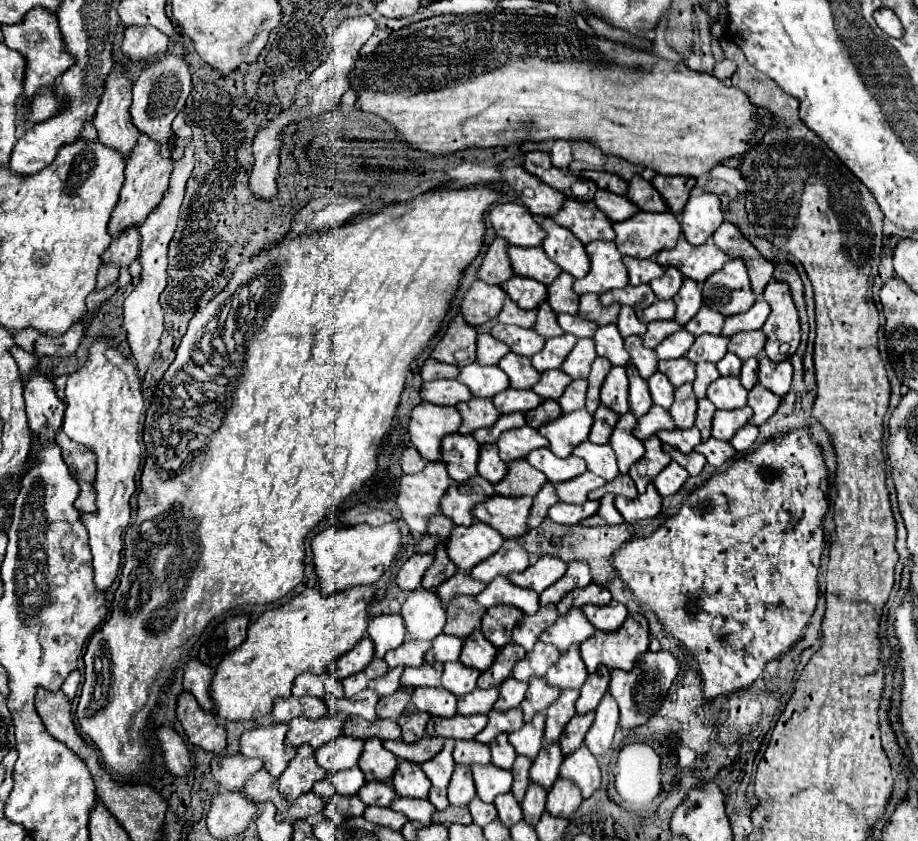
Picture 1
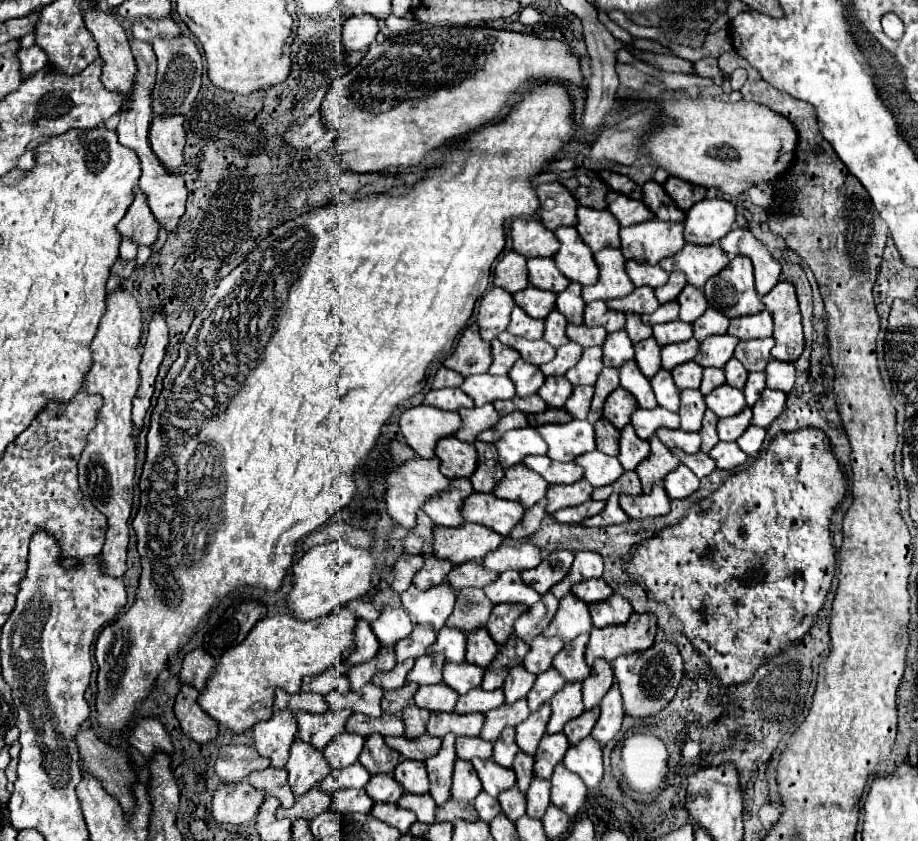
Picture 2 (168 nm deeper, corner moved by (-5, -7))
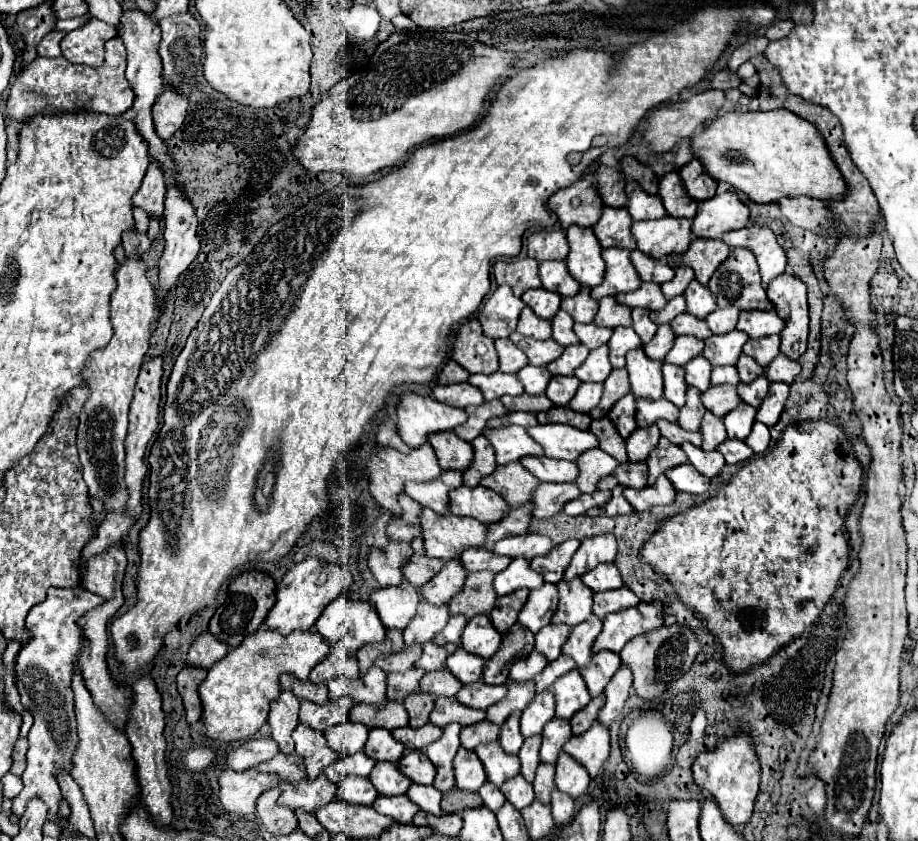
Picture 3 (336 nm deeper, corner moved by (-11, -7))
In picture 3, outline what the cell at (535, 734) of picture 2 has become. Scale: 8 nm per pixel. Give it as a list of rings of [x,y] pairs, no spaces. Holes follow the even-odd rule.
[[[545,690],[543,694],[535,694],[531,706],[523,710],[521,716],[521,734],[525,738],[541,734],[543,726],[555,716],[555,698],[551,690]]]

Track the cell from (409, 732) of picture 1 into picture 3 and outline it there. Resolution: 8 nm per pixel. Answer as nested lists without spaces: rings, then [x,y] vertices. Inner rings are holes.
[[[415,692],[415,694],[411,694],[411,698],[405,698],[403,704],[409,712],[409,726],[411,728],[419,728],[429,722],[433,702],[435,702],[435,698],[431,698],[431,694],[423,694],[423,692]]]

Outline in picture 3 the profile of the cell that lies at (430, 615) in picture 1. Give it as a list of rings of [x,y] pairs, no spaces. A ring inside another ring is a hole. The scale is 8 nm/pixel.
[[[449,560],[445,562],[443,570],[439,570],[439,574],[435,574],[435,578],[421,588],[421,598],[433,606],[443,606],[463,588],[465,576],[467,572],[463,570],[461,562]]]

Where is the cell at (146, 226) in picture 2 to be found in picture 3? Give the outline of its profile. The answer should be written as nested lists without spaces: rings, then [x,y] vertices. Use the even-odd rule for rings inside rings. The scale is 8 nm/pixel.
[[[149,158],[149,168],[143,178],[141,188],[133,196],[133,204],[145,208],[147,212],[153,212],[157,218],[163,214],[163,204],[165,204],[165,194],[167,194],[167,184],[165,184],[165,174],[161,166],[155,162],[155,158]]]

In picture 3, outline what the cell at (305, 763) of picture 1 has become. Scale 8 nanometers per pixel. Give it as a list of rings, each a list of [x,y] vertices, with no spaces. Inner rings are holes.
[[[299,724],[293,730],[293,740],[295,740],[295,752],[299,756],[303,756],[305,760],[305,768],[307,768],[307,776],[309,780],[317,778],[331,762],[335,762],[339,756],[327,746],[325,738],[321,732]]]

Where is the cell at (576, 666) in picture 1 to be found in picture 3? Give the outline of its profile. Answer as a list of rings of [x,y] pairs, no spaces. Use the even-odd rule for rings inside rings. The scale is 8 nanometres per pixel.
[[[591,614],[591,618],[587,618],[587,622],[581,622],[579,626],[575,626],[571,630],[571,636],[563,644],[563,654],[571,656],[579,668],[589,666],[591,646],[595,642],[595,638],[599,636],[601,626],[603,626],[601,618],[595,618],[595,614]]]

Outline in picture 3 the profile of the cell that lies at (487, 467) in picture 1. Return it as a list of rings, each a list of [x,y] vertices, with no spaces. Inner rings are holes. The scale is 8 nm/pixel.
[[[485,436],[475,438],[471,442],[471,446],[473,446],[473,462],[463,472],[463,484],[469,486],[469,488],[479,486],[479,480],[485,478],[487,474],[491,474],[497,468],[495,454],[493,454],[493,446],[489,444],[489,440]]]

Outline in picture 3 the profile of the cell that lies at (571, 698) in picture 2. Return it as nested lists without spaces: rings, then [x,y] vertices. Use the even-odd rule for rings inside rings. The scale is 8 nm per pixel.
[[[571,670],[571,672],[563,674],[563,678],[559,678],[559,682],[555,682],[555,686],[551,686],[551,690],[553,690],[555,702],[557,702],[557,718],[569,720],[577,710],[587,706],[591,700],[589,690],[587,690],[579,670]]]

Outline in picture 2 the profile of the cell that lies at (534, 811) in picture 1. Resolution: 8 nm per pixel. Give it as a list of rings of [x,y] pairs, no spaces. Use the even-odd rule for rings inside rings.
[[[533,778],[531,788],[527,790],[527,816],[541,820],[547,806],[551,804],[549,800],[551,794],[551,782],[549,780],[541,780],[541,778]]]

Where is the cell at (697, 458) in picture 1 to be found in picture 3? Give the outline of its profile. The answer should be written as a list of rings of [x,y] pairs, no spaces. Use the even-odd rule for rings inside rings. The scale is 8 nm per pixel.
[[[691,442],[681,444],[681,448],[685,450],[689,462],[691,462],[703,476],[707,476],[707,478],[717,476],[717,474],[721,472],[721,468],[725,466],[725,458],[723,458],[723,454],[719,454],[717,450],[713,450],[713,452],[703,452],[701,448],[693,446]]]

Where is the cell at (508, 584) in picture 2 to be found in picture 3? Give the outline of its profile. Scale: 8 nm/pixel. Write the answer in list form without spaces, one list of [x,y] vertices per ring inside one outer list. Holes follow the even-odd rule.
[[[513,558],[511,564],[507,566],[507,570],[503,570],[495,576],[493,584],[495,584],[495,592],[499,596],[503,596],[503,594],[511,594],[519,588],[529,588],[529,590],[539,588],[543,584],[543,576],[537,574],[535,570],[531,570],[529,560]]]

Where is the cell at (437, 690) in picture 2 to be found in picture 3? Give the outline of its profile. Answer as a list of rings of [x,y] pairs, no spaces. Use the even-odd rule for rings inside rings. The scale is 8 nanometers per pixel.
[[[447,668],[425,672],[423,682],[419,682],[421,692],[433,694],[433,696],[455,696],[457,690],[463,686]]]

